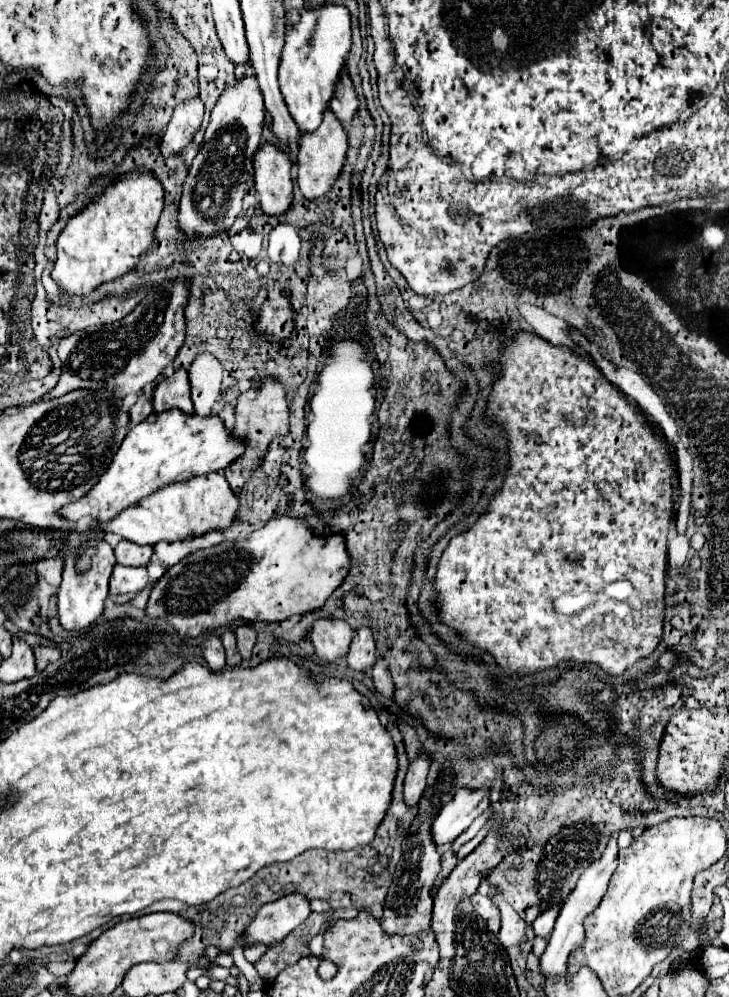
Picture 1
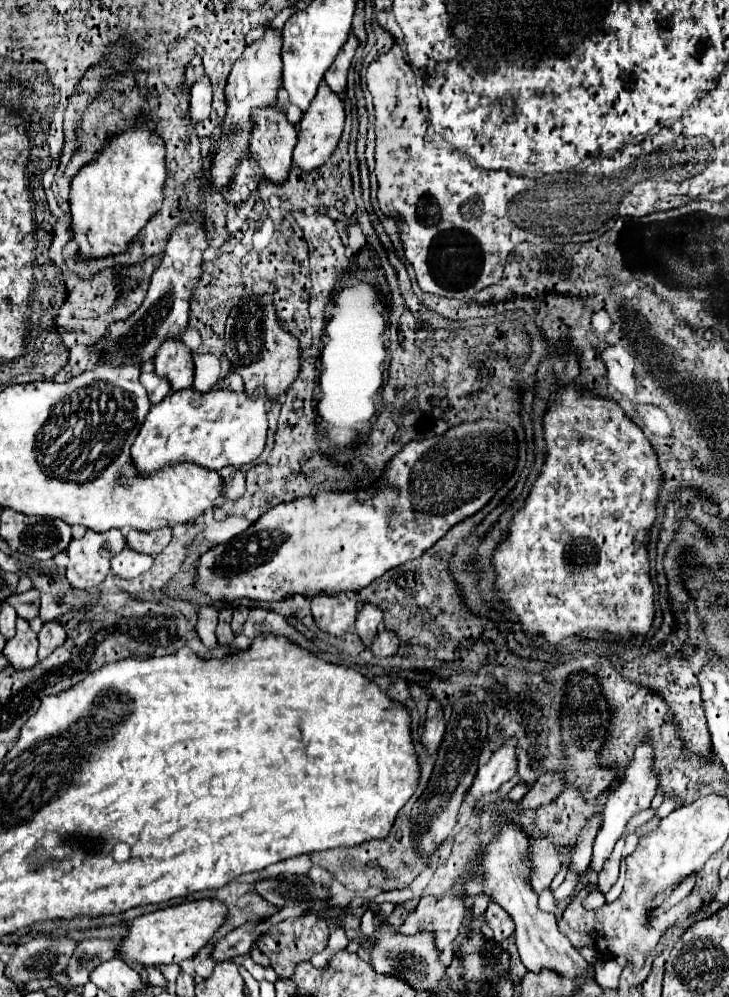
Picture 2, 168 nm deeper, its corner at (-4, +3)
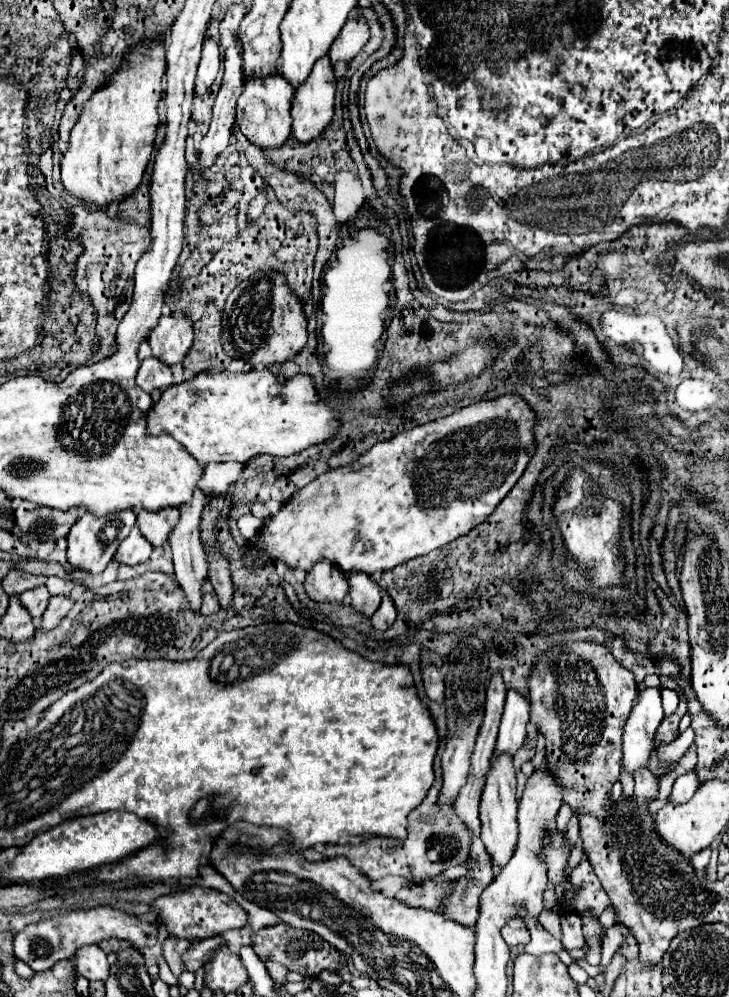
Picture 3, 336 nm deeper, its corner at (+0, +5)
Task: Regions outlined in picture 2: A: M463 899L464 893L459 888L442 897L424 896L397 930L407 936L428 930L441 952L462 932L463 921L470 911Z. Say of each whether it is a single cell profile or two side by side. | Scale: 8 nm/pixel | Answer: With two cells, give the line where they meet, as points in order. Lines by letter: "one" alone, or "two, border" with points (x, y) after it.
A: one

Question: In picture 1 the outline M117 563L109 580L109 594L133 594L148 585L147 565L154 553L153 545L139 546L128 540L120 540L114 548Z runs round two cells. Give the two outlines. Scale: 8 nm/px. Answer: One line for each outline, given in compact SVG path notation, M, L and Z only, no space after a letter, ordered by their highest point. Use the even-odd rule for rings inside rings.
M120 540L114 548L117 563L122 566L148 565L154 553L153 545L139 546L128 540Z
M116 563L109 580L109 594L136 594L148 585L148 581L147 565L135 567Z

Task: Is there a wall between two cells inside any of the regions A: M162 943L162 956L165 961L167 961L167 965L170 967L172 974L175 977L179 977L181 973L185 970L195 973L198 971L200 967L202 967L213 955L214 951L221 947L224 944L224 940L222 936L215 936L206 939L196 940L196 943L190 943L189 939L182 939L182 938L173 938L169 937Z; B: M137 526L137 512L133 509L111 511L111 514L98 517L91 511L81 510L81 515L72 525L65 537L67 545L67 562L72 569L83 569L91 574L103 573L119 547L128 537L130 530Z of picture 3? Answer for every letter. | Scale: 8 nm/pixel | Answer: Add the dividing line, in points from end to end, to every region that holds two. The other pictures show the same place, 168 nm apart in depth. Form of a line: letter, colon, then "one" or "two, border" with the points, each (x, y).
A: two, border (190, 943), (182, 953), (182, 963), (185, 969)
B: one

